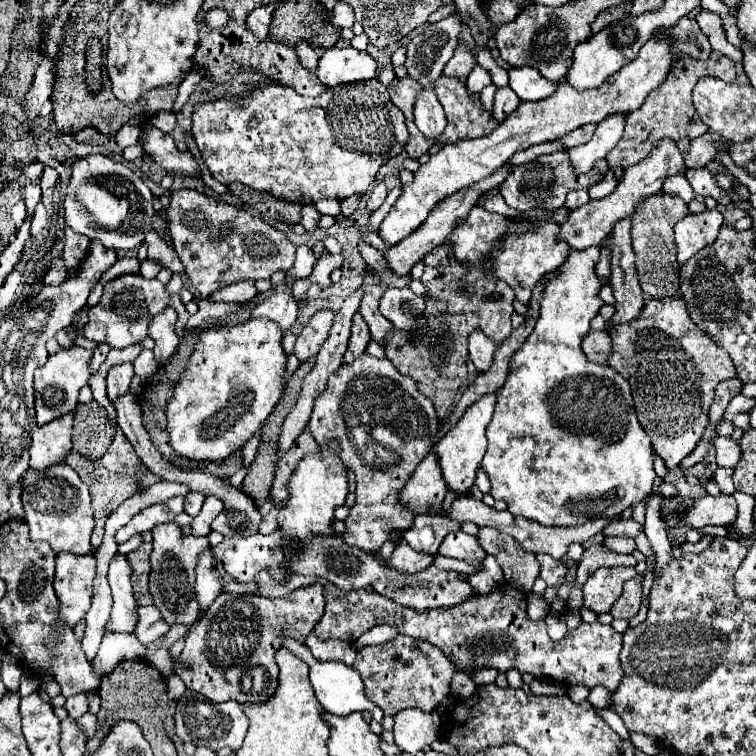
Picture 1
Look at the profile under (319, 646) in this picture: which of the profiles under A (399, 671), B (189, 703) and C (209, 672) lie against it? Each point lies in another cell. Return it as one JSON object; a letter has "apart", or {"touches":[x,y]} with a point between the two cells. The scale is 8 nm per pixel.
{"A":{"touches":[354,658]},"B":"apart","C":{"touches":[307,636]}}

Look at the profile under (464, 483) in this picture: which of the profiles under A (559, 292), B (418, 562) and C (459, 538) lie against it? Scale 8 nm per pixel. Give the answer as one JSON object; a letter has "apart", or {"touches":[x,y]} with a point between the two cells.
{"A":{"touches":[485,431]},"B":"apart","C":"apart"}

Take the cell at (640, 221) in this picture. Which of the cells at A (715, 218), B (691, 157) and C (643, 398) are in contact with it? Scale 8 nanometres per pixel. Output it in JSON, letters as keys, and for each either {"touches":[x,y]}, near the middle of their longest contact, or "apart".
{"A":{"touches":[674,237]},"B":"apart","C":{"touches":[662,297]}}

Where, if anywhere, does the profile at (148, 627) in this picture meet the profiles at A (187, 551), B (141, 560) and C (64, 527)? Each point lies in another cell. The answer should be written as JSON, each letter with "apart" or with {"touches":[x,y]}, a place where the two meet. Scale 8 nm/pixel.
{"A":{"touches":[161,615]},"B":{"touches":[144,605]},"C":"apart"}

